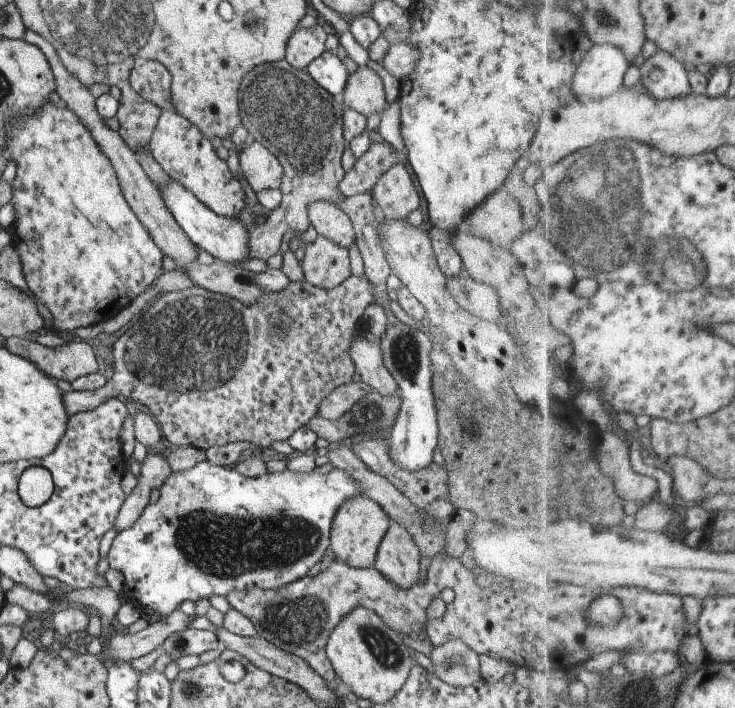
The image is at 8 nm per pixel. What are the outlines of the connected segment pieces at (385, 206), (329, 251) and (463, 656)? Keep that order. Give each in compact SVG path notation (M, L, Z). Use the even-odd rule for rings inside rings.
M397 163L391 166L387 172L384 172L373 186L372 200L376 205L378 212L382 214L383 217L389 218L389 220L404 220L407 215L413 211L417 210L419 206L419 196L417 196L417 190L411 182L411 178L405 171L402 164Z
M319 235L306 245L299 264L305 281L317 288L335 288L351 275L347 248Z
M452 639L431 648L429 657L433 674L453 688L466 688L481 679L479 654L469 650L460 641Z

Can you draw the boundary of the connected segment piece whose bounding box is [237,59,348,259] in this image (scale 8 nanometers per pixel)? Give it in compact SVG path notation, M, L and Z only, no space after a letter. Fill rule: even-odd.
M285 59L270 62L268 65L255 66L241 79L237 89L239 114L242 126L248 131L247 138L261 143L269 154L273 154L283 166L281 176L281 200L275 210L270 210L263 224L255 224L247 236L247 252L249 258L267 259L279 251L281 236L286 230L294 230L296 235L308 228L307 205L309 202L327 201L330 203L345 200L339 191L338 184L343 178L341 155L348 142L343 138L343 122L341 112L345 106L342 95L331 96L323 90L303 69L293 68Z

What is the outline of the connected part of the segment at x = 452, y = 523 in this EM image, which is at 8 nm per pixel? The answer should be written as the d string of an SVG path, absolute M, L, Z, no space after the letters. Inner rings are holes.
M456 510L454 516L447 521L443 538L443 555L448 558L459 558L465 551L464 541L467 532L472 528L477 516L469 510Z

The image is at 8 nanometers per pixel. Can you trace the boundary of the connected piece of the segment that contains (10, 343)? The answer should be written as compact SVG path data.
M26 336L9 337L5 339L4 348L11 354L29 360L37 370L57 381L70 383L102 369L91 347L84 340L73 339L61 346L46 347Z

